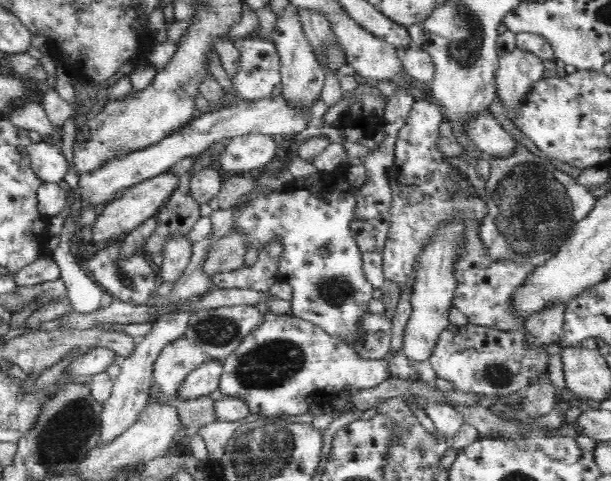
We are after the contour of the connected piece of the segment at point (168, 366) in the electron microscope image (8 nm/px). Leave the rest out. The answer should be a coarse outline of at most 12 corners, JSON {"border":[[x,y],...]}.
{"border":[[182,336],[161,349],[152,376],[174,395],[208,359]]}

